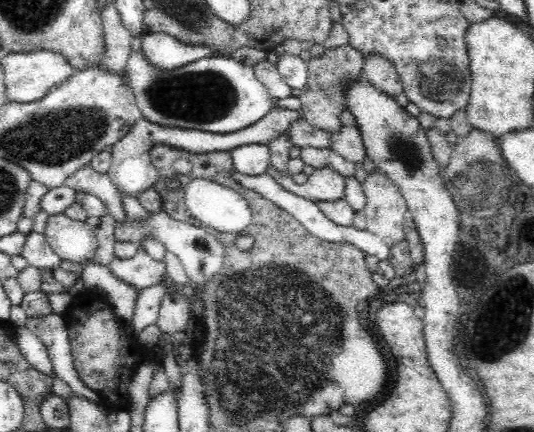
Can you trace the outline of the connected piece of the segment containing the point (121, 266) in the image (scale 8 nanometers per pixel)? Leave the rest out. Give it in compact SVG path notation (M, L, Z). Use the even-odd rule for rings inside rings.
M139 245L137 253L131 259L121 260L115 256L110 267L115 277L135 288L137 293L147 286L160 283L167 269L164 259L153 259Z

